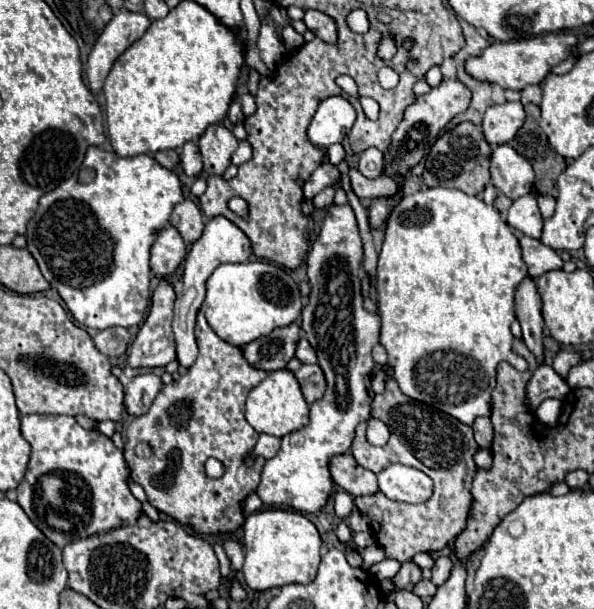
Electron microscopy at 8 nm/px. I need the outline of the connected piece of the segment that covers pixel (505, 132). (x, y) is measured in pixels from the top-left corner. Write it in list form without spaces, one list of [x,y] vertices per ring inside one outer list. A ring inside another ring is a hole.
[[[504,102],[500,106],[490,106],[484,114],[484,138],[490,146],[508,144],[518,128],[524,124],[526,112],[522,102]]]

